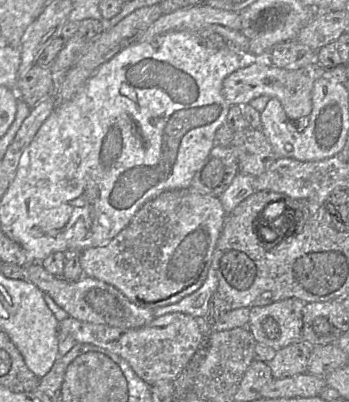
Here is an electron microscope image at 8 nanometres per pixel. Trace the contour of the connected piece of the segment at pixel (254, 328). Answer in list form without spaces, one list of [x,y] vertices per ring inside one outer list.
[[[288,298],[250,308],[247,328],[256,343],[278,351],[302,340],[304,305],[299,299]]]

